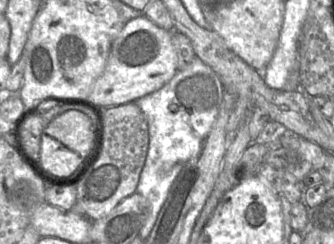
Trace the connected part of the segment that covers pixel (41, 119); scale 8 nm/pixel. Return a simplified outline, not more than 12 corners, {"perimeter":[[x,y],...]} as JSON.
{"perimeter":[[63,108],[34,112],[16,128],[16,141],[33,163],[43,130]]}

